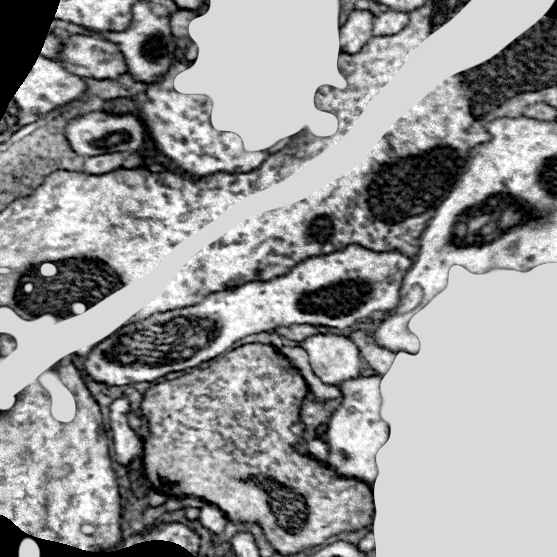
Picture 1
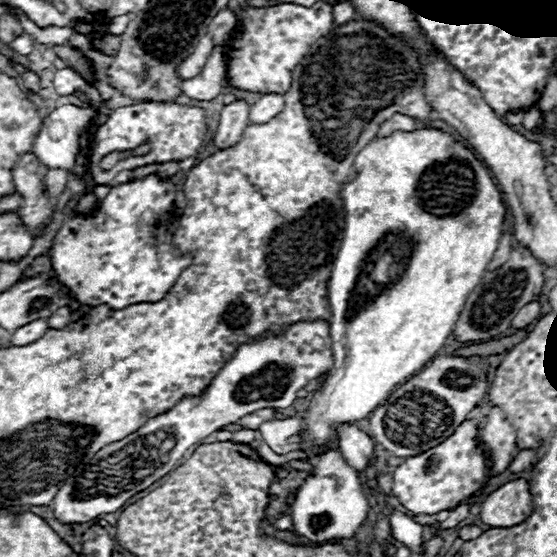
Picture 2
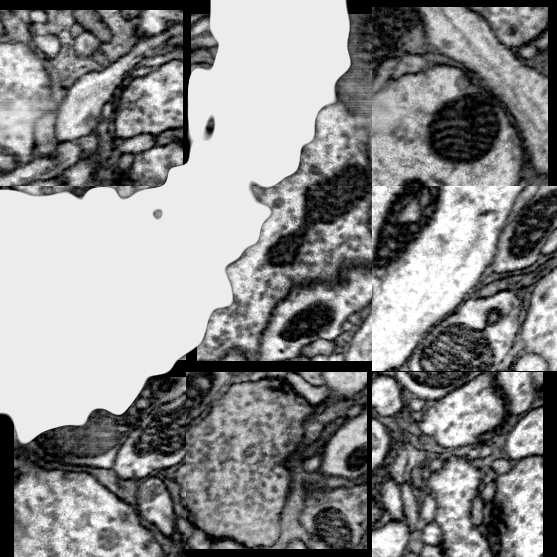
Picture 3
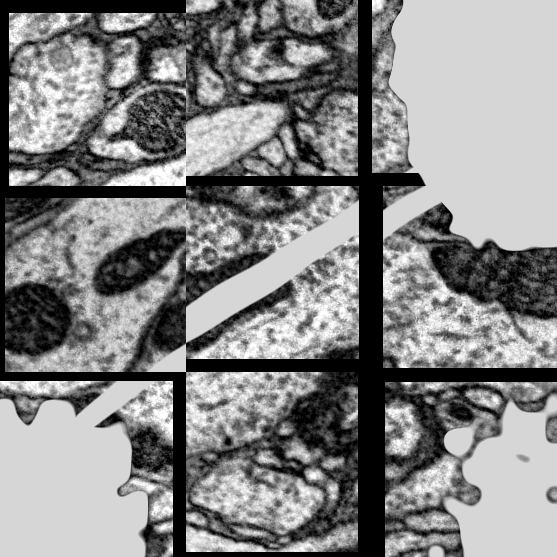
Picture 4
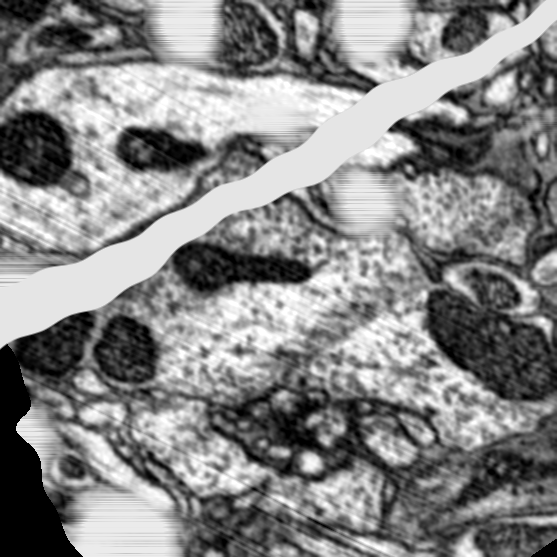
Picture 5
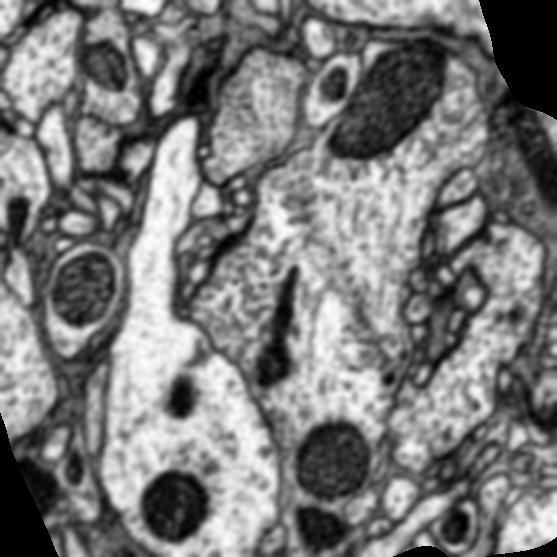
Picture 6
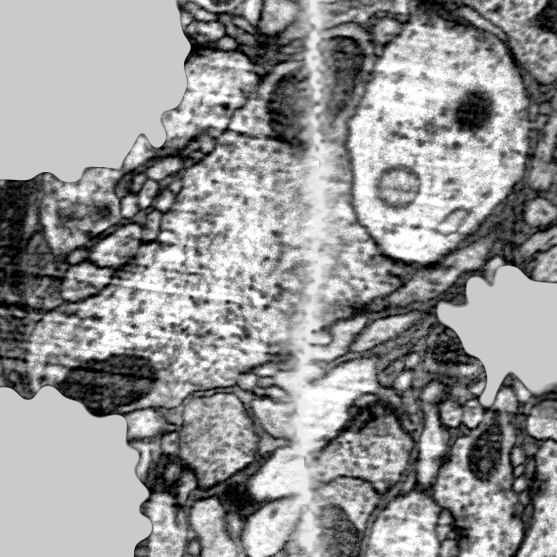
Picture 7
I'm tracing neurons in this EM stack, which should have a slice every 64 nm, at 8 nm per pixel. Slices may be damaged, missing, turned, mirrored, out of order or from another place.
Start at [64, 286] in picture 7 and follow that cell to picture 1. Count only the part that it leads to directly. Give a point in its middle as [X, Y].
[97, 165]

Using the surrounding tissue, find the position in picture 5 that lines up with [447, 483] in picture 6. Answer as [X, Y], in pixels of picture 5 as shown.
[118, 460]

